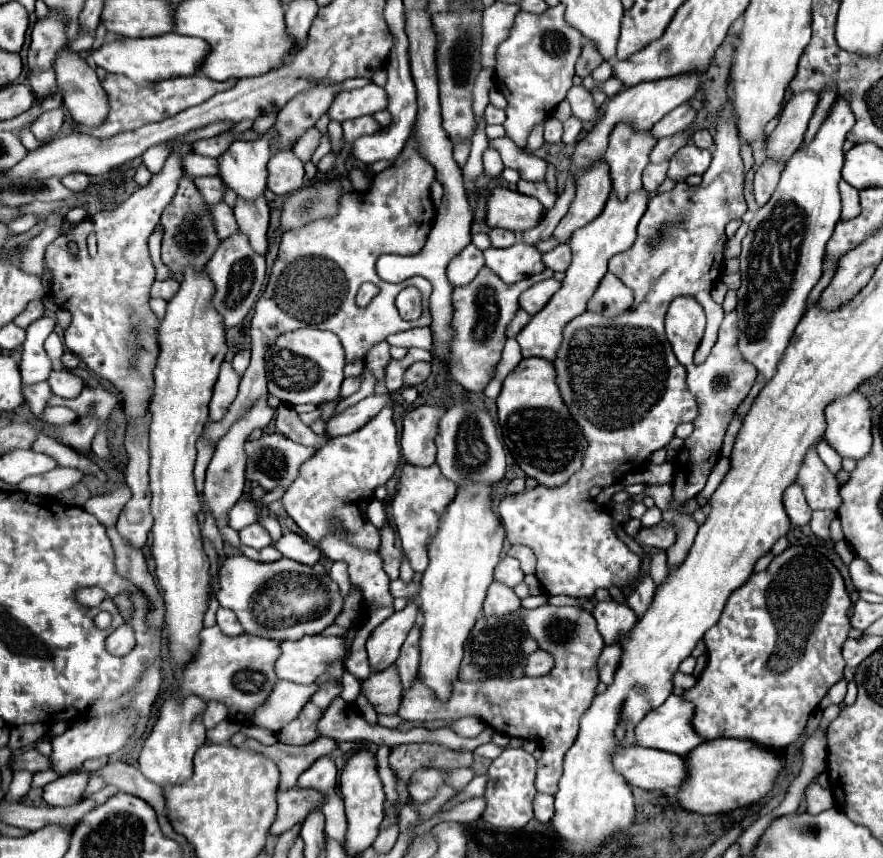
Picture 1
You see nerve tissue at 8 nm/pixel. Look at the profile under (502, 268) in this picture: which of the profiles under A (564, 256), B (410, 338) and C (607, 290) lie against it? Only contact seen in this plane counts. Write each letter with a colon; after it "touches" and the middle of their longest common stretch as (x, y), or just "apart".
A: touches (543, 263)
B: apart
C: apart

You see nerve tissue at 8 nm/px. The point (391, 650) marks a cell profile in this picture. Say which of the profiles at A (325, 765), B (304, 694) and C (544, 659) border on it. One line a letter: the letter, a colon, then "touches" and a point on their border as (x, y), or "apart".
A: apart
B: apart
C: apart

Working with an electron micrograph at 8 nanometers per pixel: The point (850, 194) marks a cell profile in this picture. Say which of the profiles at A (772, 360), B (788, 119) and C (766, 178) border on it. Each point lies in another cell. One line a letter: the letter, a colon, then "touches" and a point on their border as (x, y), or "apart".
A: touches (840, 198)
B: apart
C: apart

